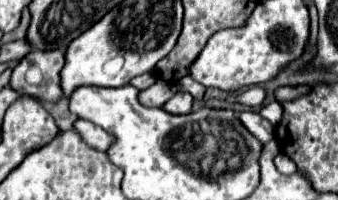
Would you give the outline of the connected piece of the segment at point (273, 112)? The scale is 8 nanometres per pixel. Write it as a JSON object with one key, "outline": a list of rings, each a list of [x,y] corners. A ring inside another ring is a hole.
{"outline":[[[272,102],[272,104],[266,104],[266,106],[262,106],[258,114],[260,114],[262,118],[270,120],[272,124],[278,124],[278,122],[280,122],[280,118],[282,118],[282,106],[280,106],[278,102]]]}

